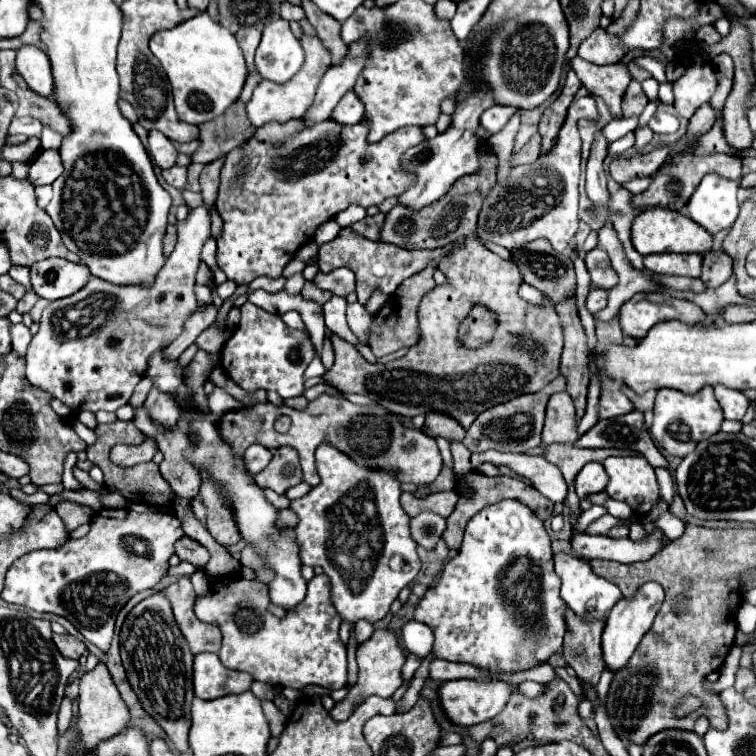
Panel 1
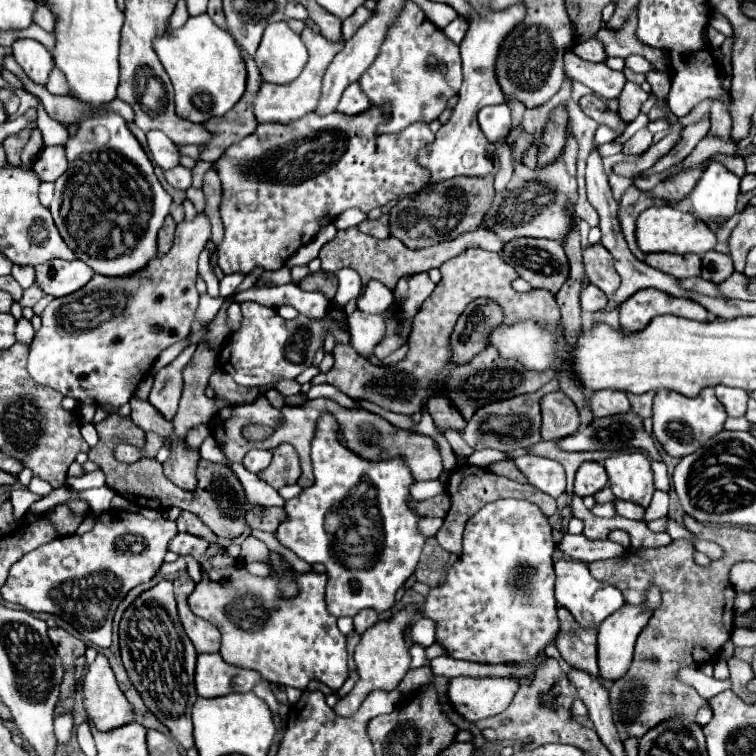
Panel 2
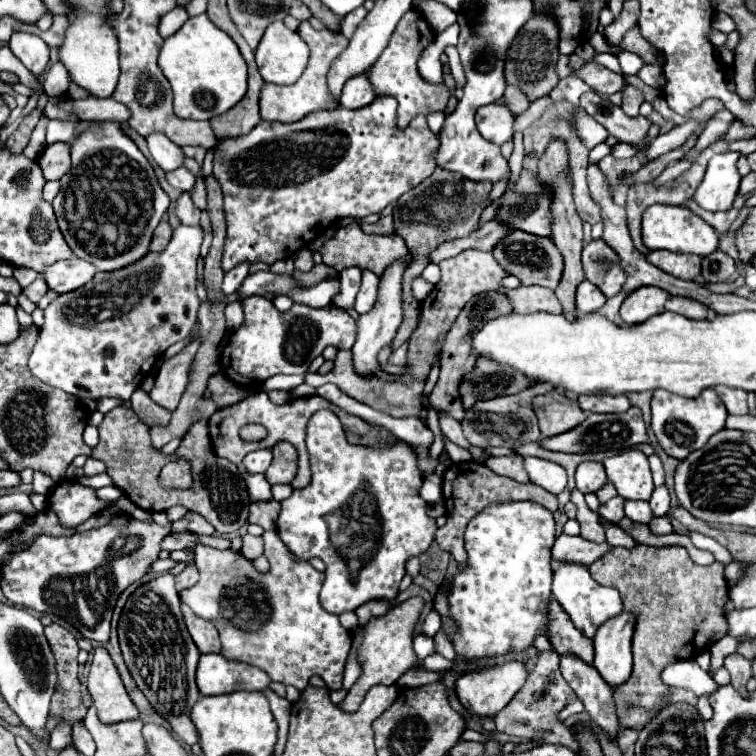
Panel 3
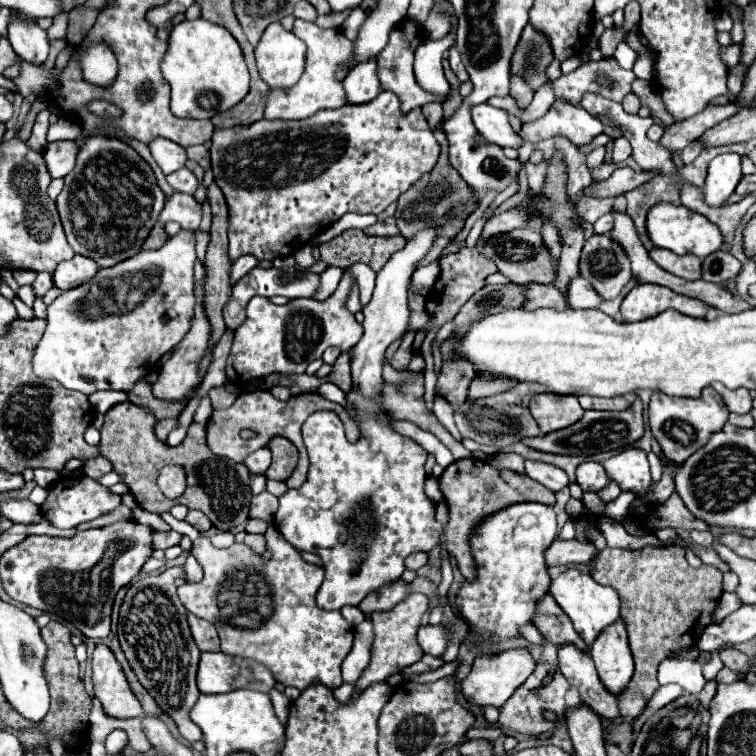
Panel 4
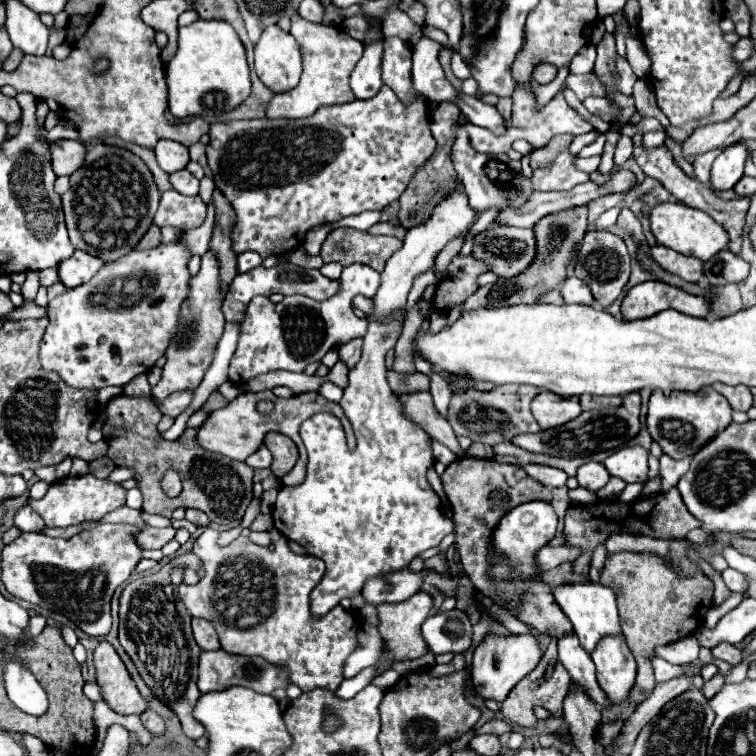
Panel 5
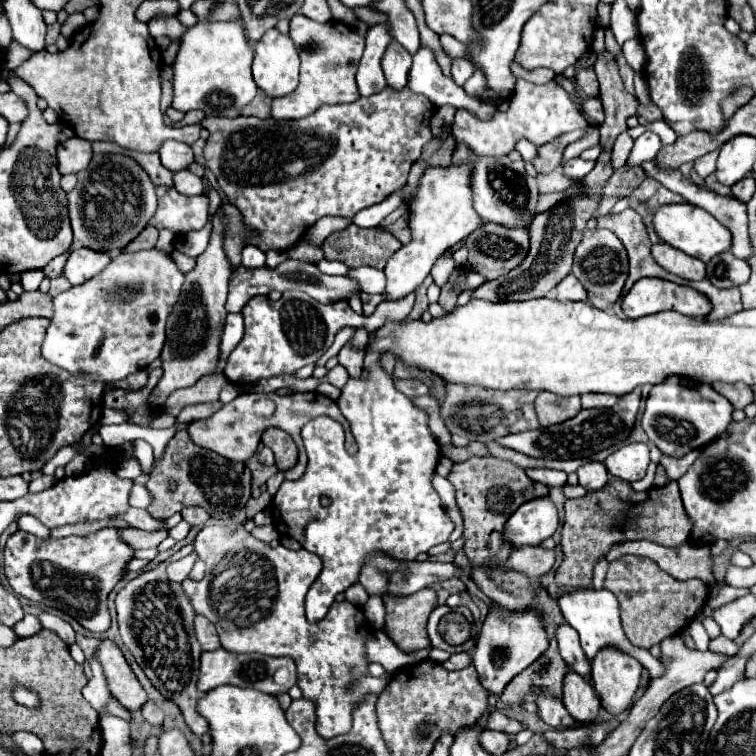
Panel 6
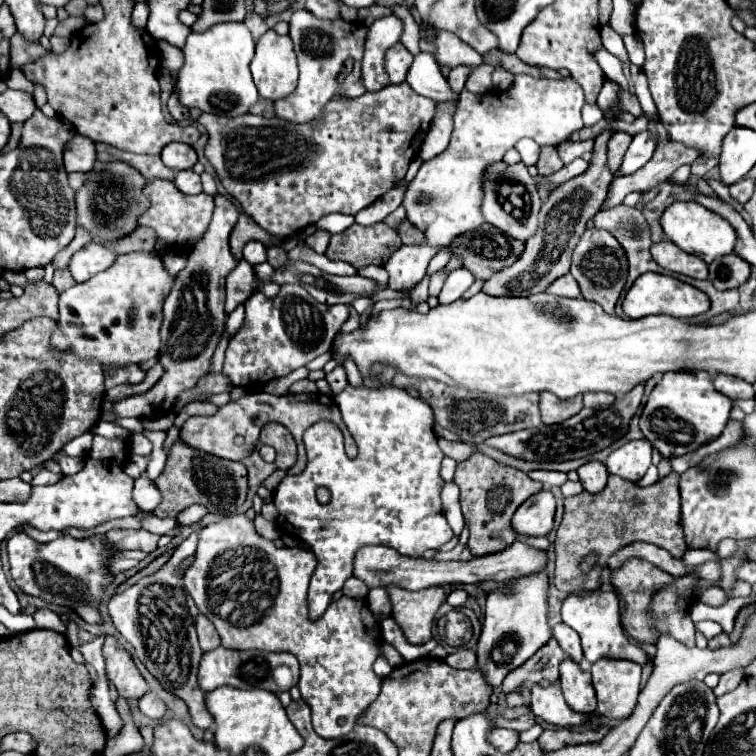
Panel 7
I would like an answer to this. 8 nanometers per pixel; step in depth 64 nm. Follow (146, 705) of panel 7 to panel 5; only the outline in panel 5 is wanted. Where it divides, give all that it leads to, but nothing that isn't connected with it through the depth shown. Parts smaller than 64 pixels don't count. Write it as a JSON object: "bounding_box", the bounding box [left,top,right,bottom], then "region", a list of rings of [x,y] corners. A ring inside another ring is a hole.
{"bounding_box":[140,710,164,734],"region":[[[146,710],[144,714],[140,714],[140,720],[142,720],[144,728],[150,730],[152,734],[164,734],[164,720],[154,710]]]}

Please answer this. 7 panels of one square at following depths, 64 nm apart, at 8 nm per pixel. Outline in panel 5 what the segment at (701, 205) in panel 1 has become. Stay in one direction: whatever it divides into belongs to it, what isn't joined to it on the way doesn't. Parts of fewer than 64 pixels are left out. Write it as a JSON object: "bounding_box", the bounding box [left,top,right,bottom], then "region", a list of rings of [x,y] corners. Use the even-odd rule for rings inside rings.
{"bounding_box":[710,142,750,190],"region":[[[736,142],[724,148],[712,166],[712,176],[710,176],[712,188],[714,190],[734,188],[734,184],[744,176],[744,166],[748,158],[750,152],[744,142]]]}

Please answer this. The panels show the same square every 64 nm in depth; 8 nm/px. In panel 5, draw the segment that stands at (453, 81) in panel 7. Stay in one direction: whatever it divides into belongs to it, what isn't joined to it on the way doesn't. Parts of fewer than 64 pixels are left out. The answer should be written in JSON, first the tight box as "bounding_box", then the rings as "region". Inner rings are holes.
{"bounding_box":[452,52,472,80],"region":[[[452,52],[452,72],[454,72],[454,76],[460,78],[460,80],[466,80],[466,78],[472,76],[472,72],[468,70],[468,64],[460,58],[458,52]]]}

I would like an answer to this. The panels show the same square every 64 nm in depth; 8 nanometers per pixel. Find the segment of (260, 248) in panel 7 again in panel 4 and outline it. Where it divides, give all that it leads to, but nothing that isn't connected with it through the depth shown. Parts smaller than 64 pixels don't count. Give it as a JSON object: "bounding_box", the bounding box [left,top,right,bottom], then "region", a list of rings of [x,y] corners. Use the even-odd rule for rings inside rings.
{"bounding_box":[232,254,258,284],"region":[[[252,254],[238,258],[238,260],[232,264],[232,284],[234,284],[236,280],[240,280],[244,274],[248,274],[256,264],[258,264],[258,260],[256,260]]]}

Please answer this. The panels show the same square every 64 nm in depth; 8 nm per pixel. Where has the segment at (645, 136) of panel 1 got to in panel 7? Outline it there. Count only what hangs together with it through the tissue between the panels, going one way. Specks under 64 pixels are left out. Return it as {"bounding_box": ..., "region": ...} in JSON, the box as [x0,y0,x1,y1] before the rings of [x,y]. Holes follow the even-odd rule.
{"bounding_box":[608,132,632,174],"region":[[[616,132],[612,136],[612,140],[608,140],[608,168],[612,170],[612,174],[616,174],[616,170],[620,168],[622,156],[628,150],[630,140],[632,140],[632,136],[624,134],[624,132]]]}

